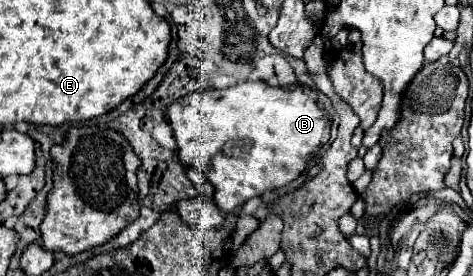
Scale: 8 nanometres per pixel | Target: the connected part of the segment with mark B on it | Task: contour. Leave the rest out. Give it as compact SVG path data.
M246 81L228 89L194 91L174 101L164 117L172 125L178 157L208 177L214 185L214 201L222 213L230 213L248 199L294 181L306 169L310 157L330 139L330 119L298 83L290 87L270 87L264 81Z

